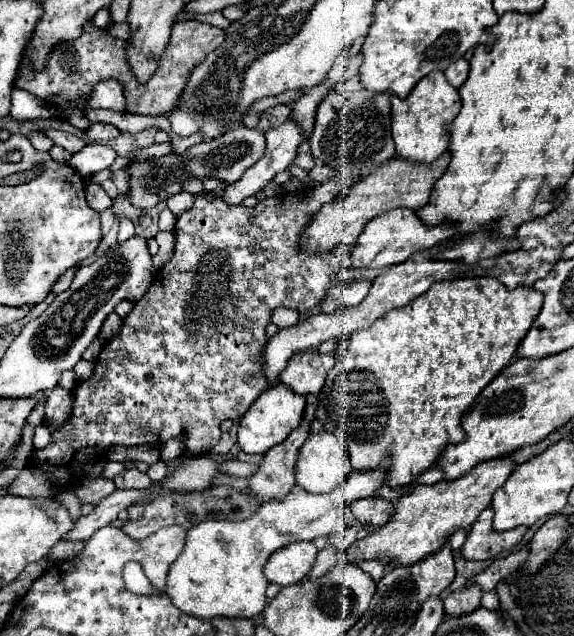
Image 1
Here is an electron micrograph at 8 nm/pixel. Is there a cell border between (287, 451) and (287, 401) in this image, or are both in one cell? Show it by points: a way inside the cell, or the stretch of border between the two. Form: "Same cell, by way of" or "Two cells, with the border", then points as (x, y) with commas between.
Two cells, with the border (263, 455), (274, 446), (285, 442), (291, 431), (300, 425), (306, 407), (305, 396)

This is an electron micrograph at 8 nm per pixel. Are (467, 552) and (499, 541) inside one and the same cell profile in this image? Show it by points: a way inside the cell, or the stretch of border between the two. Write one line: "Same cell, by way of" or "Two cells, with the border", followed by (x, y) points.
Same cell, by way of (468, 548)

